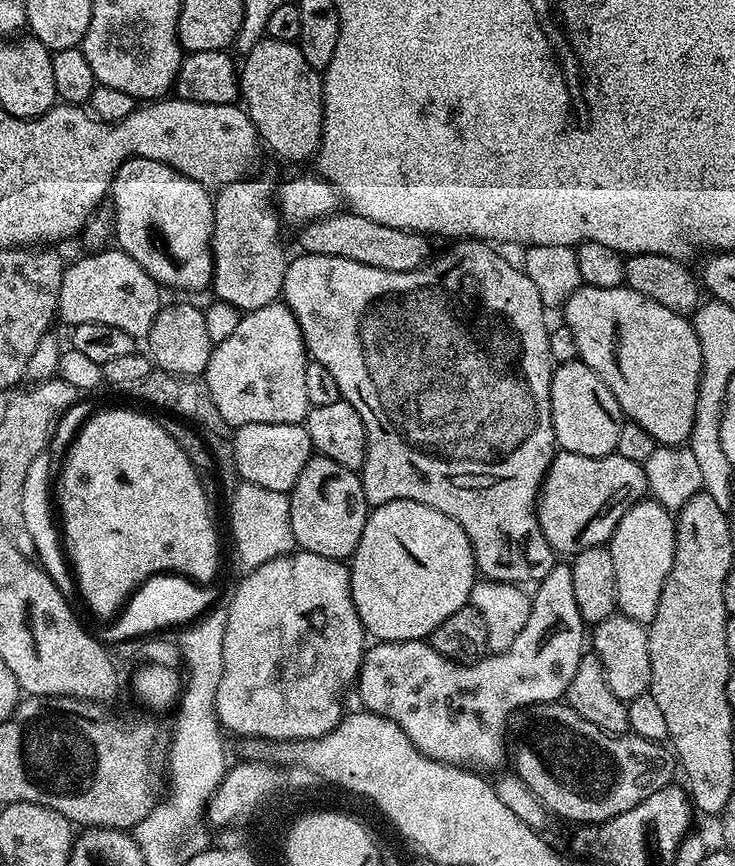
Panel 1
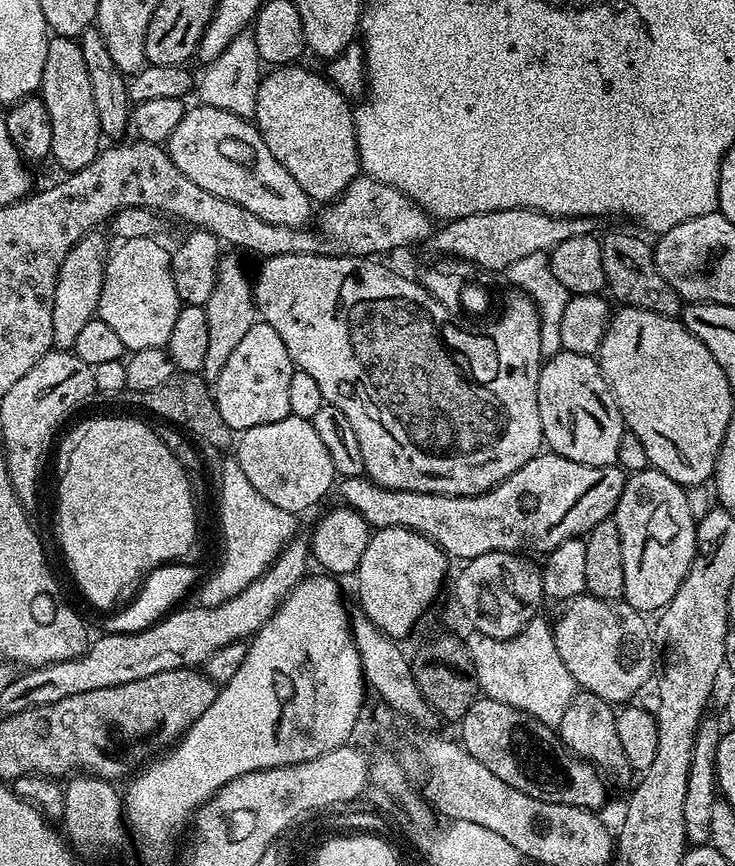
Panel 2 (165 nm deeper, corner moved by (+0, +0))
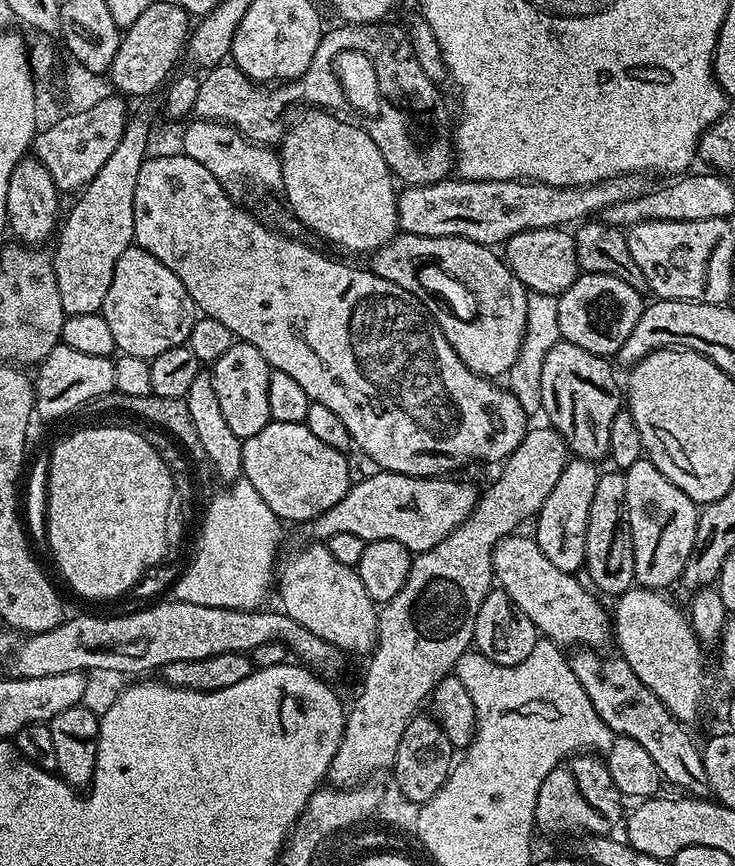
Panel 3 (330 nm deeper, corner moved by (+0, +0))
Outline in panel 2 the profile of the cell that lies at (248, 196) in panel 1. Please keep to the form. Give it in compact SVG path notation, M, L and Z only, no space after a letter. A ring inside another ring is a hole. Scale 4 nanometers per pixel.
M225 255L216 265L216 285L210 298L202 306L206 310L206 322L209 323L206 362L202 375L205 380L214 382L218 374L222 374L222 366L226 366L226 361L230 358L232 351L250 331L250 326L258 323L254 280L250 272L248 276L243 262L238 257Z

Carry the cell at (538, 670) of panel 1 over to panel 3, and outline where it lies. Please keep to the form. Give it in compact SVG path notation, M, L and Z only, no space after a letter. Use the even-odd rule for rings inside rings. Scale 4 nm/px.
M579 458L569 459L562 470L562 478L558 478L558 486L550 490L546 502L535 517L536 545L550 558L554 566L563 572L579 573L584 568L586 558L586 526L590 514L590 498L594 498L594 486L598 468L593 461ZM579 570L579 571L578 571Z

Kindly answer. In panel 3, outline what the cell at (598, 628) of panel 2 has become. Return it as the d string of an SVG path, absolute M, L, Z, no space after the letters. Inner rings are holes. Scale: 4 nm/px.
M513 534L503 536L492 550L492 570L494 580L513 602L520 607L522 614L534 622L537 633L553 644L567 646L576 644L581 649L600 650L603 644L613 639L614 624L610 612L603 608L597 597L587 587L576 581L571 572L558 570L542 554L531 535Z

